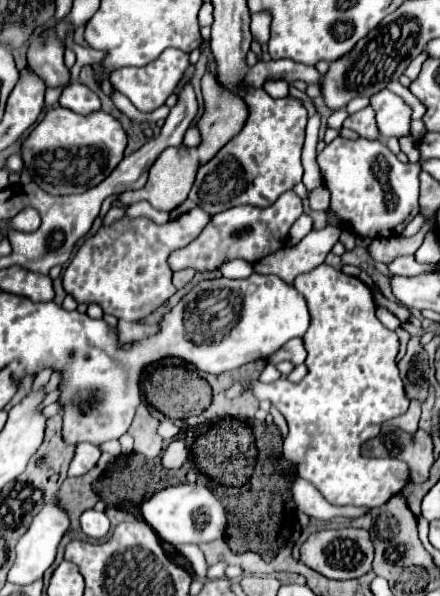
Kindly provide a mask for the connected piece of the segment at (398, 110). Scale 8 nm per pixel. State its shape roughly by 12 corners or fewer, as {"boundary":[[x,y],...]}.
{"boundary":[[390,90],[370,98],[384,138],[410,134],[412,110]]}

